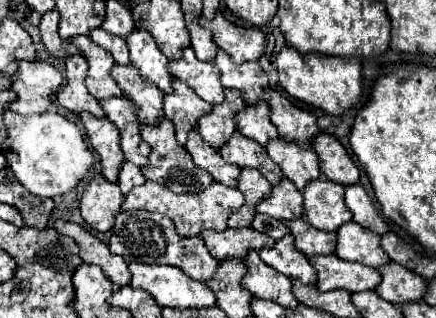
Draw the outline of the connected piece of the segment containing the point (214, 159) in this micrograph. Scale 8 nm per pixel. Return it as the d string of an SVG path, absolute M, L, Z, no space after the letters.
M196 129L190 131L190 135L188 135L186 151L192 155L192 159L198 167L206 169L214 177L214 181L218 181L222 185L228 185L228 187L238 187L240 167L228 165L214 147L204 143L204 139L198 135Z

